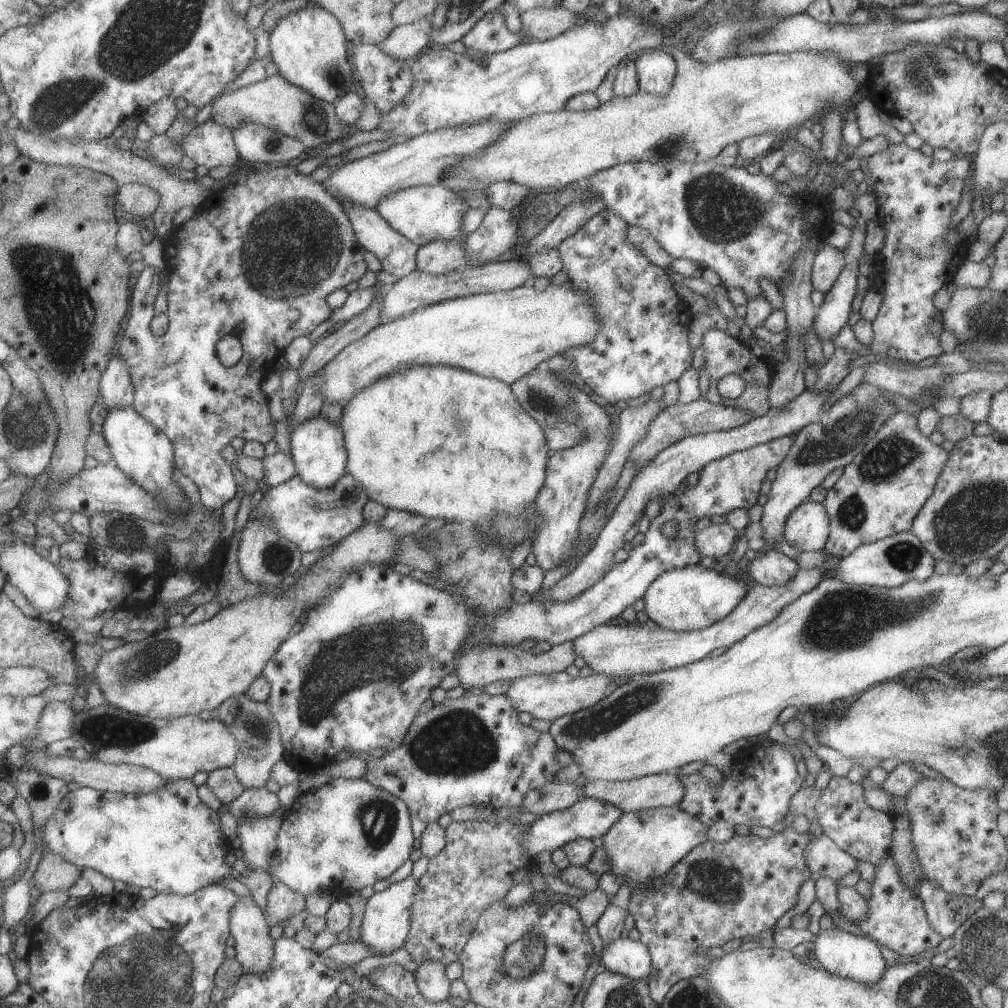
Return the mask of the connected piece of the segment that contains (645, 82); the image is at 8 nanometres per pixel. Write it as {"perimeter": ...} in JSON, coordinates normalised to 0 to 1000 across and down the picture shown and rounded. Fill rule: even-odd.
{"perimeter":[[[644,49],[630,60],[632,83],[637,92],[661,95],[672,73],[671,60],[653,49]]]}

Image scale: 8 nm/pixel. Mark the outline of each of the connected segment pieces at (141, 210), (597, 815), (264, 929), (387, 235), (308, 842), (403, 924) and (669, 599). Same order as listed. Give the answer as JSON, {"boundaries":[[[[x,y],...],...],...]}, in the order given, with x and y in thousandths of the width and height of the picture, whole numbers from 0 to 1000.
{"boundaries":[[[[130,182],[119,188],[121,208],[140,216],[152,213],[160,206],[162,195],[157,188],[142,182]]],[[[579,792],[569,801],[562,805],[553,805],[540,811],[534,812],[526,822],[522,823],[518,833],[520,842],[527,846],[528,850],[536,849],[538,845],[550,846],[558,842],[562,837],[575,831],[593,833],[618,811],[617,804],[607,798],[596,796],[595,794]]],[[[252,889],[240,890],[232,901],[229,923],[235,933],[235,951],[246,965],[264,965],[273,954],[275,933],[268,927],[270,917]]],[[[348,201],[341,204],[352,223],[352,230],[356,235],[356,240],[363,248],[373,252],[379,260],[381,268],[397,277],[408,274],[413,268],[416,268],[418,245],[413,240],[396,230],[374,207],[365,207]]],[[[335,772],[327,776],[327,778],[323,778],[323,780],[317,784],[307,786],[305,788],[302,787],[300,793],[289,804],[286,804],[281,818],[281,824],[278,827],[277,847],[273,850],[270,867],[272,867],[277,874],[285,876],[291,883],[298,885],[305,891],[309,888],[322,885],[323,883],[335,883],[336,881],[340,881],[342,886],[349,883],[358,884],[364,879],[373,879],[377,873],[387,871],[393,863],[397,863],[397,861],[405,855],[405,852],[409,851],[409,847],[411,847],[411,839],[413,839],[413,835],[415,835],[413,832],[414,830],[408,808],[408,800],[405,799],[403,795],[392,790],[385,784],[373,781],[364,773]]],[[[408,868],[403,873],[388,878],[382,884],[373,886],[366,893],[363,909],[360,913],[358,932],[375,947],[388,947],[403,939],[409,926],[410,900],[416,882],[416,873]]],[[[694,559],[680,563],[671,563],[659,567],[650,578],[643,583],[640,596],[640,607],[643,612],[661,626],[690,626],[700,624],[716,616],[740,592],[744,583],[727,569],[726,564],[717,563],[708,559]]]]}

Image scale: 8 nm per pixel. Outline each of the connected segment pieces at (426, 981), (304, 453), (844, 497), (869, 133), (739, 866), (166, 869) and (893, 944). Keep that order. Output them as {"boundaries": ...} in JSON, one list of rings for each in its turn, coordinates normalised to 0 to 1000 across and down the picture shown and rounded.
{"boundaries":[[[[426,953],[415,960],[415,972],[419,987],[429,995],[447,993],[448,975],[442,959],[436,953]]],[[[315,413],[300,424],[292,425],[290,448],[297,472],[310,483],[322,486],[332,484],[346,470],[346,447],[339,421],[329,421],[321,413]]],[[[890,408],[820,487],[817,503],[823,514],[823,531],[818,541],[825,555],[835,555],[851,542],[895,528],[905,527],[909,512],[925,493],[941,449],[913,430],[909,413]]],[[[858,96],[847,107],[850,114],[850,125],[857,140],[877,133],[883,142],[896,142],[898,135],[891,131],[887,125],[881,124],[873,119],[872,109],[874,107],[869,103],[867,98],[863,99],[863,97]]],[[[785,816],[785,817],[782,817],[782,819],[780,819],[775,825],[770,826],[769,829],[764,829],[764,831],[753,831],[753,830],[747,828],[746,826],[744,826],[742,829],[729,828],[725,833],[722,833],[722,835],[718,835],[718,836],[707,835],[706,833],[701,832],[697,837],[690,839],[682,849],[679,849],[679,852],[675,853],[675,855],[673,855],[665,863],[663,869],[661,869],[661,871],[660,871],[661,877],[659,879],[653,881],[652,883],[650,883],[649,881],[647,881],[647,883],[639,883],[639,881],[629,881],[629,883],[627,883],[626,895],[625,895],[623,907],[626,907],[629,910],[629,914],[631,915],[631,922],[633,922],[633,924],[635,924],[635,927],[637,928],[635,934],[646,944],[647,961],[646,961],[646,966],[643,970],[642,976],[644,977],[644,980],[645,980],[646,989],[649,990],[649,992],[652,996],[655,996],[655,994],[659,993],[659,988],[663,987],[665,980],[667,980],[667,978],[669,978],[669,976],[672,976],[675,972],[685,971],[686,969],[690,969],[690,968],[699,968],[699,962],[702,960],[702,958],[700,958],[700,960],[698,960],[698,957],[701,956],[701,951],[702,951],[700,948],[704,948],[704,947],[702,947],[702,946],[691,947],[690,943],[692,940],[701,940],[702,941],[702,940],[708,940],[708,939],[716,939],[722,934],[726,934],[729,932],[732,933],[733,931],[737,931],[738,929],[741,929],[741,928],[744,928],[744,929],[751,928],[751,927],[754,927],[755,925],[763,924],[764,922],[769,921],[771,914],[779,906],[781,906],[783,903],[785,903],[790,898],[791,893],[792,893],[791,887],[792,887],[792,884],[794,883],[794,880],[796,879],[796,876],[799,873],[802,873],[803,871],[808,870],[807,867],[805,866],[805,864],[802,862],[802,859],[800,858],[800,855],[799,855],[799,844],[800,844],[800,841],[805,837],[806,831],[807,831],[807,829],[805,828],[803,823],[796,827],[796,825],[792,825],[792,823],[789,823],[787,817]]],[[[190,773],[170,774],[167,781],[147,789],[79,781],[65,790],[54,810],[41,821],[44,838],[82,863],[94,862],[113,874],[151,880],[158,887],[190,888],[214,876],[222,877],[220,873],[233,871],[234,864],[228,855],[229,835],[219,823],[220,810],[204,800],[196,782]]],[[[880,850],[869,860],[869,872],[865,876],[865,889],[860,893],[862,905],[859,911],[851,916],[836,913],[842,917],[848,917],[855,922],[856,927],[885,941],[893,948],[908,948],[923,943],[934,936],[935,931],[931,925],[923,920],[919,903],[914,897],[911,887],[903,884],[892,871],[886,852]]]]}

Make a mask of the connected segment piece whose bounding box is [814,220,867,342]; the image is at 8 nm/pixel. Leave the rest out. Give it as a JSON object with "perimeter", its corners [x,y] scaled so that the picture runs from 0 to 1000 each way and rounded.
{"perimeter":[[[855,218],[850,220],[851,223],[846,227],[843,241],[836,249],[838,266],[831,274],[827,285],[818,292],[816,302],[810,307],[808,325],[814,339],[820,336],[826,337],[827,333],[834,330],[838,322],[841,322],[845,300],[850,292],[852,260],[857,251],[860,236],[858,220]]]}

